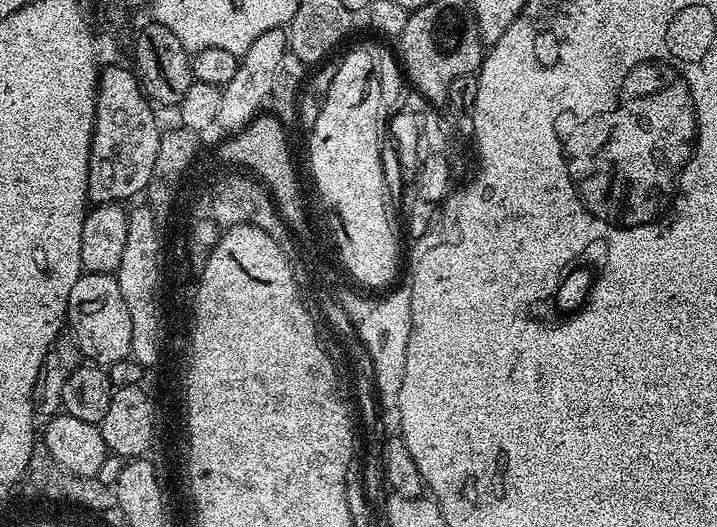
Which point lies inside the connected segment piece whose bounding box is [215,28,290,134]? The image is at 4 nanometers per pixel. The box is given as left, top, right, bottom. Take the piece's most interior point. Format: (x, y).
(245, 95)

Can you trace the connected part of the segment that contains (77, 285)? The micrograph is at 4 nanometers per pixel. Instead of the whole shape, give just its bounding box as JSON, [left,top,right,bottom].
[66,272,132,366]

